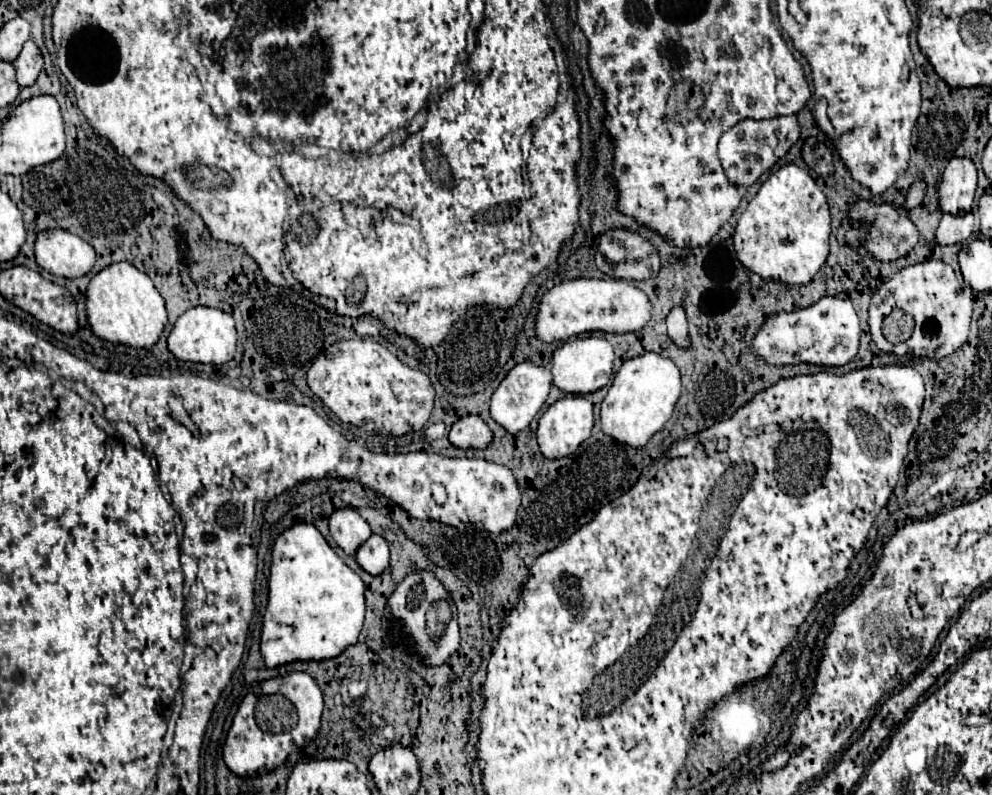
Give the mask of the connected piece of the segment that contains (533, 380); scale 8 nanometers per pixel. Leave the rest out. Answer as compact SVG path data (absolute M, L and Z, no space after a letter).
M531 361L517 363L491 397L491 417L509 433L519 433L527 429L533 417L539 413L549 395L549 389L551 389L551 369L547 365L535 365Z

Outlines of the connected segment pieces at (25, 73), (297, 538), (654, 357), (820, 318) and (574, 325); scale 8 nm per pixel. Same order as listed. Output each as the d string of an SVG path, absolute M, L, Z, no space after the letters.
M27 41L23 45L21 55L15 59L15 71L17 71L17 83L21 87L29 87L37 81L41 69L43 69L43 53L41 49L35 45L35 41Z
M295 523L273 545L269 603L263 617L260 652L269 669L293 661L321 661L357 643L365 615L365 587L311 523Z
M645 353L627 359L615 375L609 393L601 403L601 429L603 433L609 433L609 437L625 445L643 447L669 421L679 393L679 369L671 359L657 353Z
M823 297L815 305L795 311L769 315L753 337L753 353L767 365L799 365L811 363L821 367L841 367L857 355L859 347L859 317L851 301Z
M573 279L551 287L537 305L535 337L543 343L563 341L591 331L629 333L639 331L651 319L647 295L621 279Z

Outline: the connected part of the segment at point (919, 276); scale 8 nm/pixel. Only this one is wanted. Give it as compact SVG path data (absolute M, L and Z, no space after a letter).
M925 261L901 269L873 293L869 333L885 353L943 359L967 341L971 313L973 301L963 293L953 269L943 261Z

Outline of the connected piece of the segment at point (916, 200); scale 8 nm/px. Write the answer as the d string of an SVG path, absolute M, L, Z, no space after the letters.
M921 177L917 179L915 183L911 183L909 191L907 191L907 199L905 199L905 207L907 209L913 209L913 207L919 207L923 197L925 197L925 191L927 191L927 181Z

